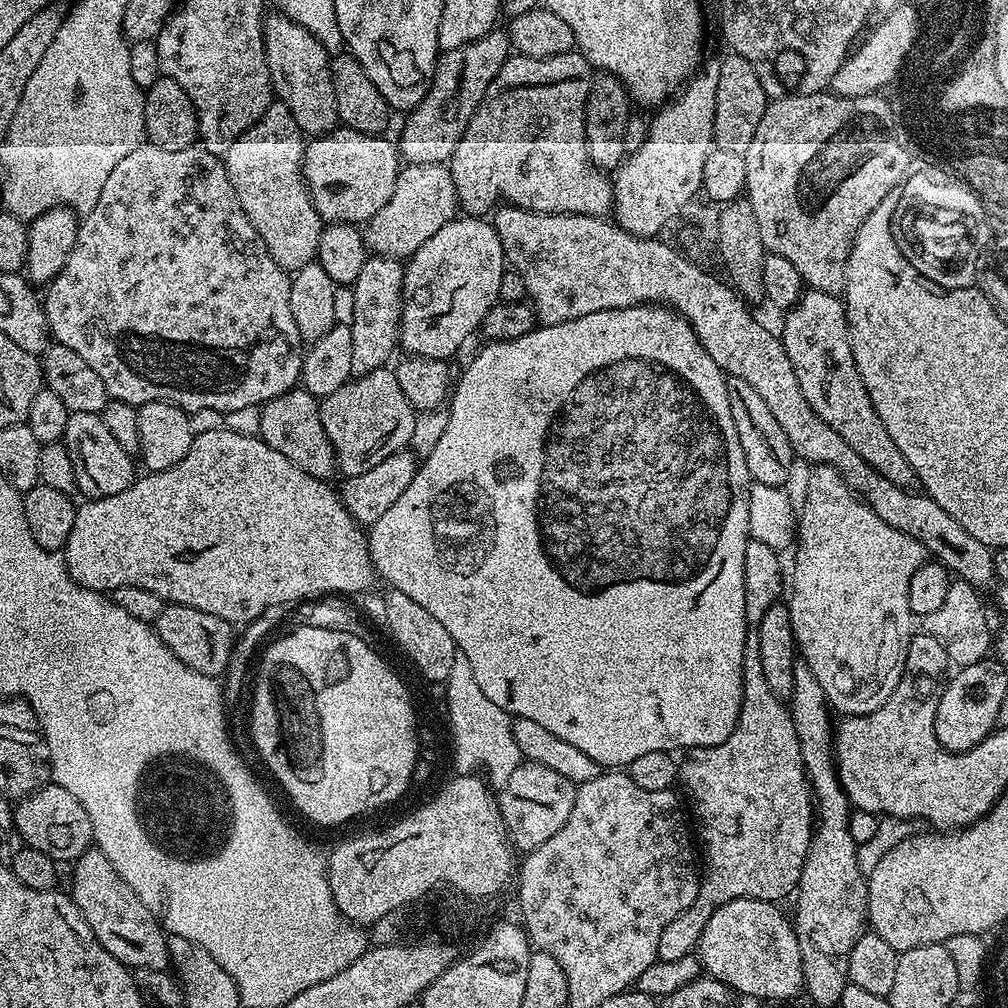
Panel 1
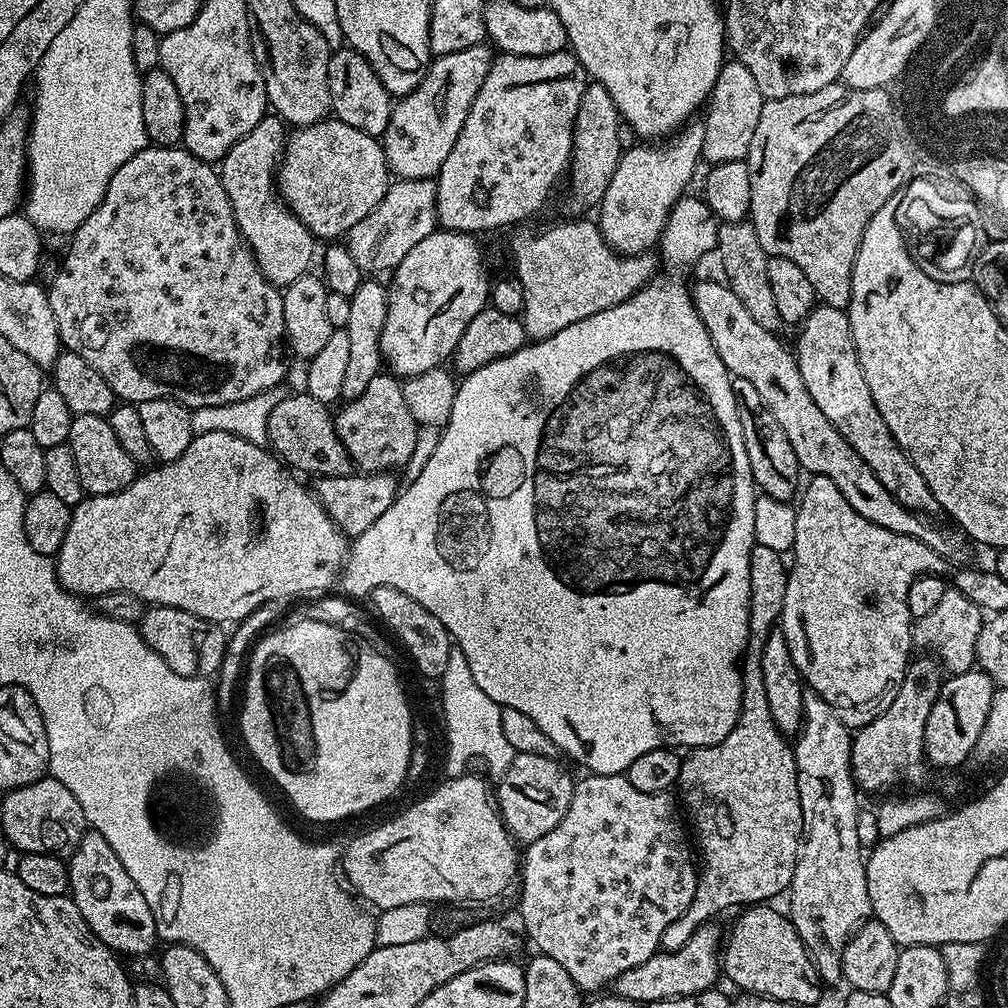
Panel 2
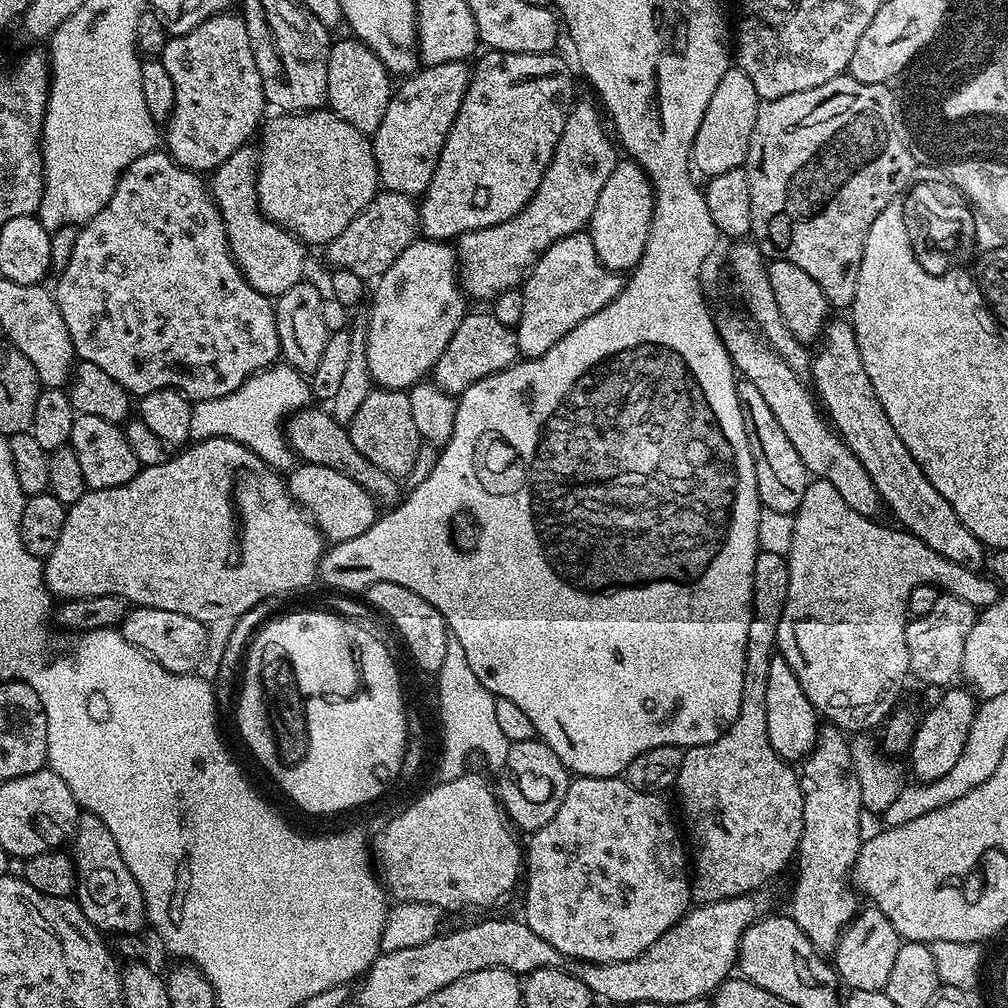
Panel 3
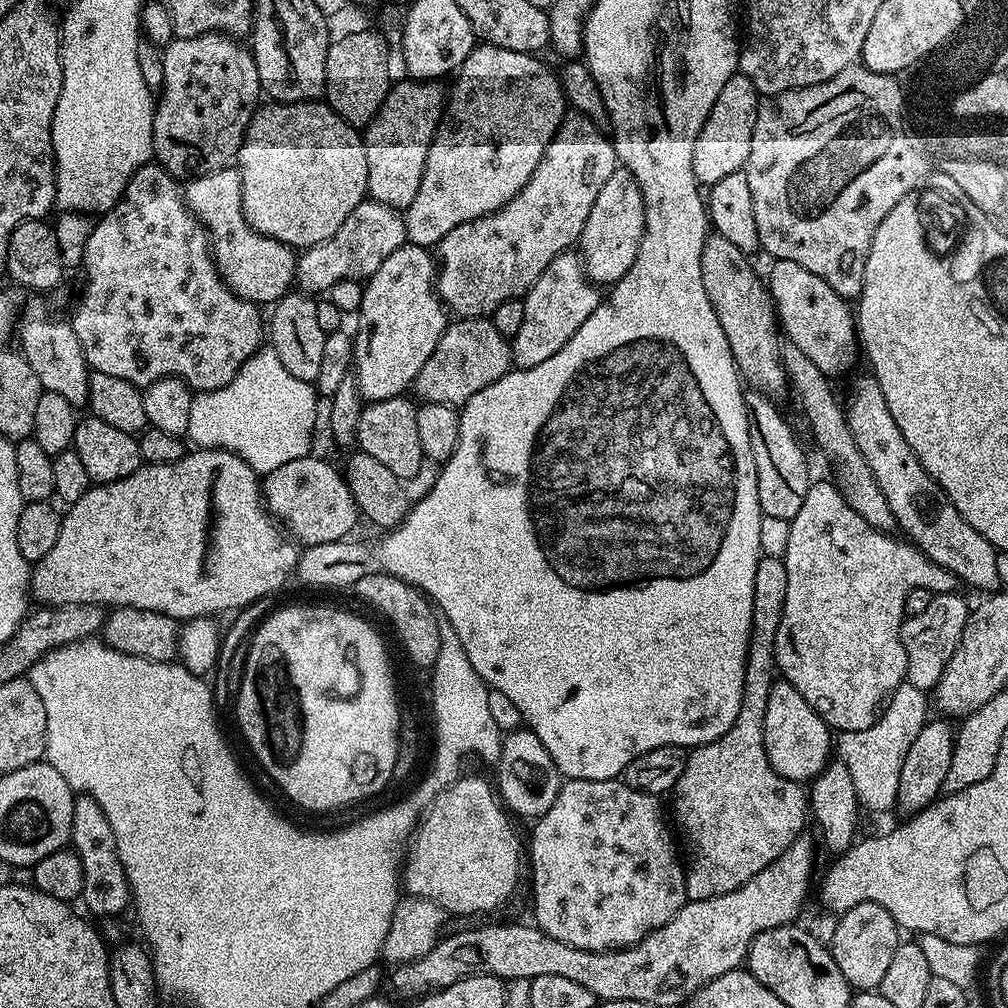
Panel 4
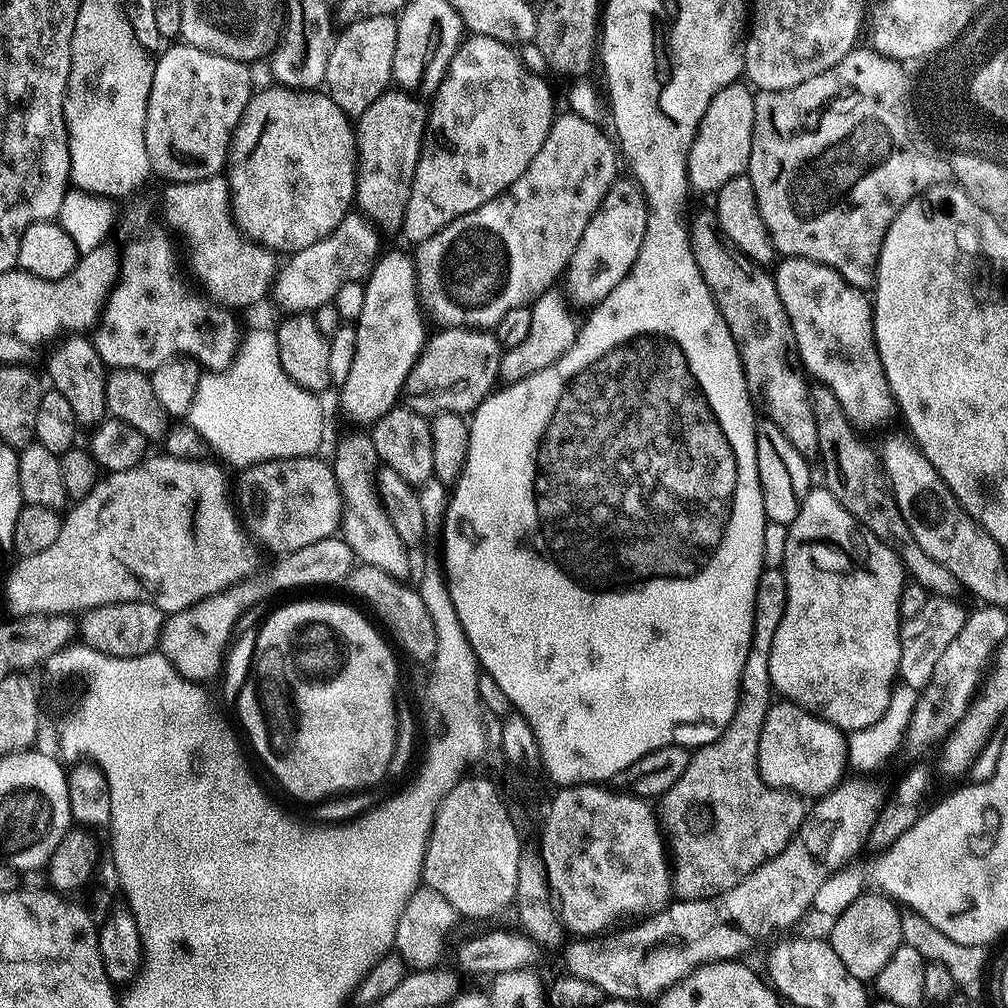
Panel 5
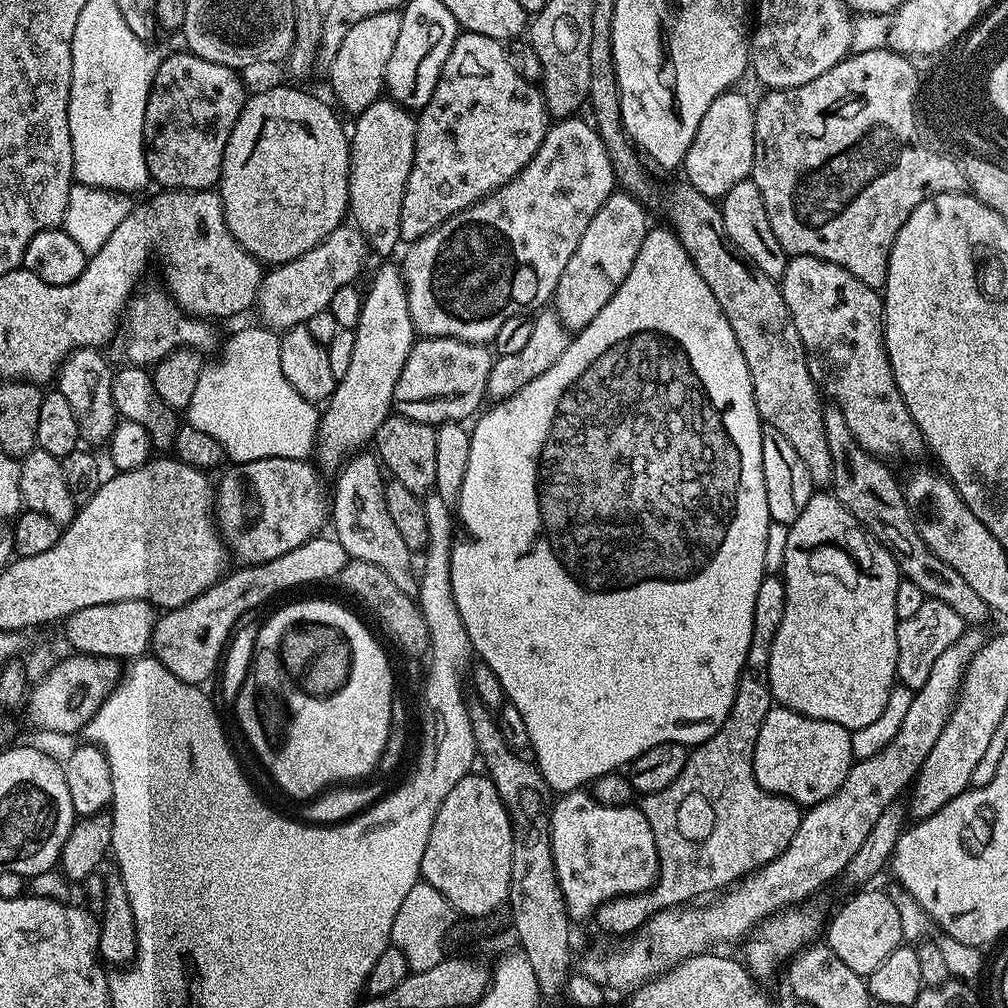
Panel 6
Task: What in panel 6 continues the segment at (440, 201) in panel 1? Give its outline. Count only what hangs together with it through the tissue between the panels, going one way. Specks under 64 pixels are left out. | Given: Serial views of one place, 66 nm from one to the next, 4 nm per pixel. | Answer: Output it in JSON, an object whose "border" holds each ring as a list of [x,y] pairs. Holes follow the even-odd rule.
{"border":[[[341,226],[335,228],[326,239],[314,250],[306,250],[298,258],[285,264],[277,264],[265,275],[260,283],[260,292],[256,296],[255,307],[260,307],[260,316],[265,325],[273,330],[292,328],[295,324],[307,324],[314,314],[327,309],[330,298],[334,298],[334,290],[342,290],[342,286],[353,283],[356,275],[364,268],[364,259],[370,256],[370,247],[363,233],[355,226]]]}

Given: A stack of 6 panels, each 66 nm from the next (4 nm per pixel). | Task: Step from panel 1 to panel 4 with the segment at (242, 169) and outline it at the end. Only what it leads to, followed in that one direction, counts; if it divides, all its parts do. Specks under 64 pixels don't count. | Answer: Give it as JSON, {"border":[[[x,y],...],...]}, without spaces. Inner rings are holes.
{"border":[[[229,166],[189,179],[182,188],[184,200],[210,237],[212,259],[230,291],[257,306],[275,305],[288,295],[296,278],[297,253],[274,238],[258,234],[244,217],[239,171]]]}

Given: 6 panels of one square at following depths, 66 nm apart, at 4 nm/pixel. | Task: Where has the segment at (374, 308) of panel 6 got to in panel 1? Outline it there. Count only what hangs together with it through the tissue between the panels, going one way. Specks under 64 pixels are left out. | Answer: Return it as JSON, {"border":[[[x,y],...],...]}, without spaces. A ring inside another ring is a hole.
{"border":[[[464,214],[459,218],[453,218],[450,222],[446,222],[446,226],[442,226],[442,230],[438,230],[438,234],[434,234],[434,238],[426,238],[426,242],[422,242],[422,246],[418,246],[418,250],[414,250],[414,254],[407,257],[406,263],[404,264],[404,303],[400,310],[399,347],[401,349],[405,348],[403,351],[409,356],[425,356],[426,358],[434,358],[435,360],[448,360],[452,358],[452,355],[454,355],[475,332],[477,335],[477,333],[481,331],[486,314],[490,314],[490,310],[500,300],[502,274],[505,271],[506,261],[504,259],[504,251],[502,250],[502,242],[496,232],[496,228],[491,222],[476,214]]]}

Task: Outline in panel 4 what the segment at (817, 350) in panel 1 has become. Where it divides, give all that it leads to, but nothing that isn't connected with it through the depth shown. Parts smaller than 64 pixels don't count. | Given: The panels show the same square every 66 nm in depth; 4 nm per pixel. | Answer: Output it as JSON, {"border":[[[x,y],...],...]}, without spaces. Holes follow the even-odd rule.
{"border":[[[871,374],[858,377],[843,407],[850,434],[854,434],[854,442],[858,450],[862,450],[862,458],[866,458],[866,466],[870,466],[882,494],[886,494],[886,502],[890,502],[897,529],[938,566],[950,570],[961,585],[981,588],[984,594],[995,593],[1000,588],[996,561],[998,549],[982,538],[982,534],[962,518],[962,514],[958,514],[954,502],[950,502],[948,495],[930,478],[930,474],[926,474],[922,462],[918,462],[914,450],[910,450],[906,438],[902,438],[902,430],[898,430],[890,406],[886,406],[886,398],[876,377]]]}

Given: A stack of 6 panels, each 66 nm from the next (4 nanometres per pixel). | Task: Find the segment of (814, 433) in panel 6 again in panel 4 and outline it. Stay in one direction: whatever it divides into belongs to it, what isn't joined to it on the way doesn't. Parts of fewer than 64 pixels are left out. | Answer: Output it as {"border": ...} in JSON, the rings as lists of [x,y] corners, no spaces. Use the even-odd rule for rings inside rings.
{"border":[[[710,234],[702,246],[702,286],[706,286],[706,298],[710,298],[710,306],[718,314],[718,322],[722,322],[722,330],[726,334],[726,342],[730,342],[732,357],[737,369],[742,373],[742,380],[753,392],[764,396],[779,398],[789,391],[788,375],[784,369],[784,349],[782,347],[782,329],[776,319],[776,303],[772,301],[772,293],[763,279],[756,277],[754,269],[748,265],[749,257],[734,246],[734,242],[726,242],[718,234]]]}

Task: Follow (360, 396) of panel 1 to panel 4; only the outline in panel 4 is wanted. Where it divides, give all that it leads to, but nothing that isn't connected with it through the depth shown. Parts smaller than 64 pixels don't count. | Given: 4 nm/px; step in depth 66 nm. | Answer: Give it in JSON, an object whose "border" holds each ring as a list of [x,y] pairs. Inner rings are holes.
{"border":[[[403,395],[365,403],[356,427],[359,451],[370,454],[370,458],[378,458],[382,466],[387,466],[402,481],[418,474],[418,466],[422,466],[425,460],[422,441],[418,439],[417,405],[408,399],[407,395]]]}

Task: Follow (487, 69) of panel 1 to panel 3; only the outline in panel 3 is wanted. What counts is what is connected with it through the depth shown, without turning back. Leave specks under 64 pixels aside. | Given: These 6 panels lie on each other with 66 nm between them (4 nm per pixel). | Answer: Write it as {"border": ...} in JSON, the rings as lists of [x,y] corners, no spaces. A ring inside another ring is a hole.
{"border":[[[465,61],[442,62],[421,67],[395,85],[386,114],[382,114],[378,130],[370,136],[380,182],[387,191],[423,197],[434,166],[438,166],[446,134],[468,89],[469,75],[470,68]]]}

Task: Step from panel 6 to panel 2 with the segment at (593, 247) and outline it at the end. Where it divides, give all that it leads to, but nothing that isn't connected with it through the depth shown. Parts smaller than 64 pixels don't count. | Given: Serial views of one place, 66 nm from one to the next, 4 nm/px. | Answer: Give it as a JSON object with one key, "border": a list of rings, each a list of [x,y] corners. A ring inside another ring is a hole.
{"border":[[[689,122],[670,142],[621,151],[614,178],[610,178],[610,186],[606,186],[606,194],[598,202],[600,233],[615,252],[621,256],[638,256],[659,245],[670,210],[685,195],[684,187],[691,182],[696,163],[701,163],[703,137],[703,123]]]}

